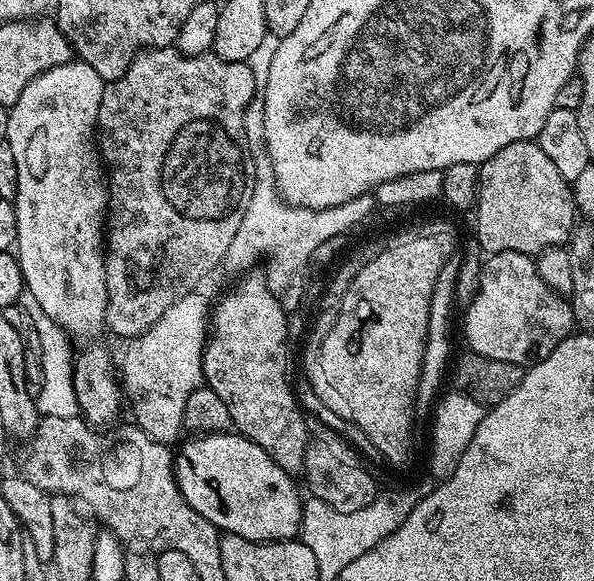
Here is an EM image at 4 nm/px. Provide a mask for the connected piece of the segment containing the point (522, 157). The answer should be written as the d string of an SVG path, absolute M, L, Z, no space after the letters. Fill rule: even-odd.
M522 140L497 150L477 168L477 195L473 209L473 227L476 230L475 240L484 248L484 253L524 252L535 258L547 248L566 245L576 231L575 194L572 185L561 176L553 161L535 140Z

